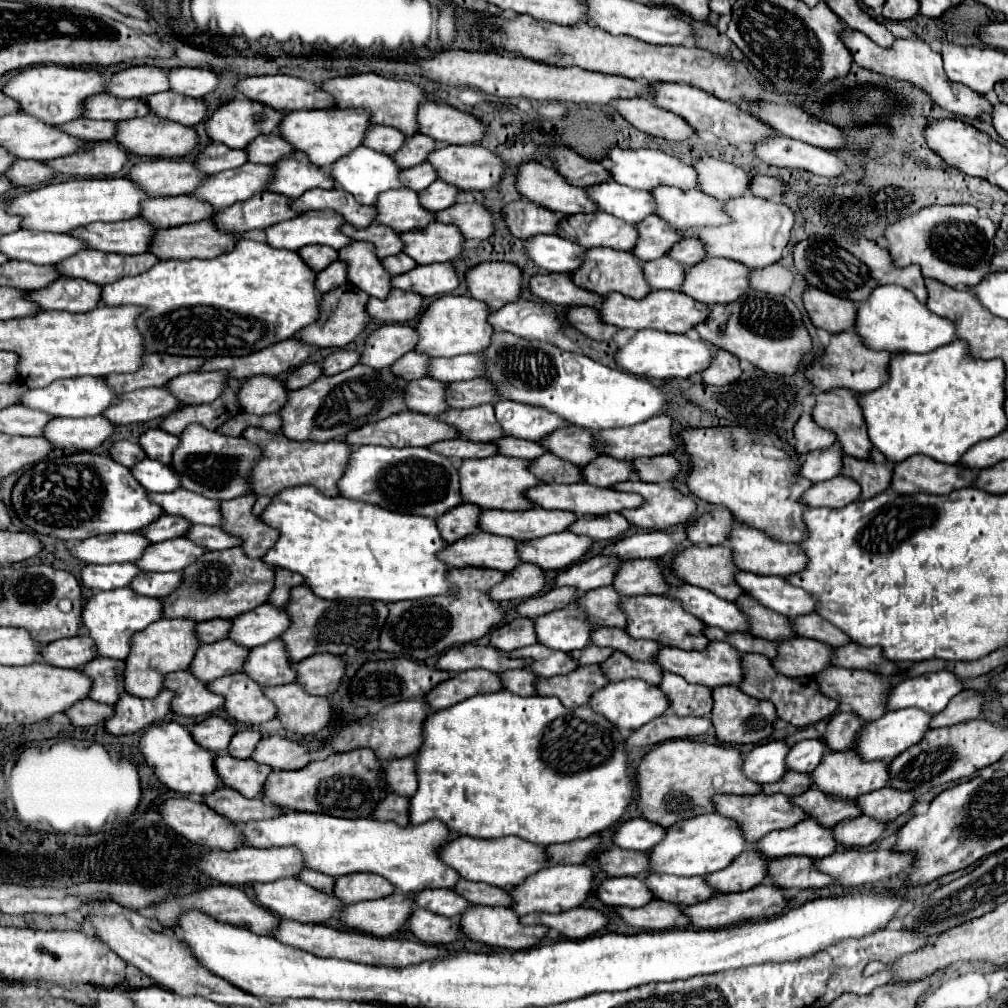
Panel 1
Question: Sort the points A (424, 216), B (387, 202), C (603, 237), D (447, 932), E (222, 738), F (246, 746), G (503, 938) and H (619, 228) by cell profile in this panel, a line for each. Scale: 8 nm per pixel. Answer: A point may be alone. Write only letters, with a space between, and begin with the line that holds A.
A B
C H
D
E
F
G

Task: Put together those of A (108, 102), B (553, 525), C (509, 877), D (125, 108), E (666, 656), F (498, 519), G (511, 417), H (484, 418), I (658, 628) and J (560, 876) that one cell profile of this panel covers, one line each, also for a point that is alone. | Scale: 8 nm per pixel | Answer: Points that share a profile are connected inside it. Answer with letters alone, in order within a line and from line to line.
A D
B F
C
E
G
H
I
J

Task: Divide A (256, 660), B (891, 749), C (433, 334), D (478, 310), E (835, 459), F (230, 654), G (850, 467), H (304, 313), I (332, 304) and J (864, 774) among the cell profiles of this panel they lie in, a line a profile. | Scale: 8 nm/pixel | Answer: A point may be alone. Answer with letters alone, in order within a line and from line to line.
A
B
C D
E
F
G
H
I
J

